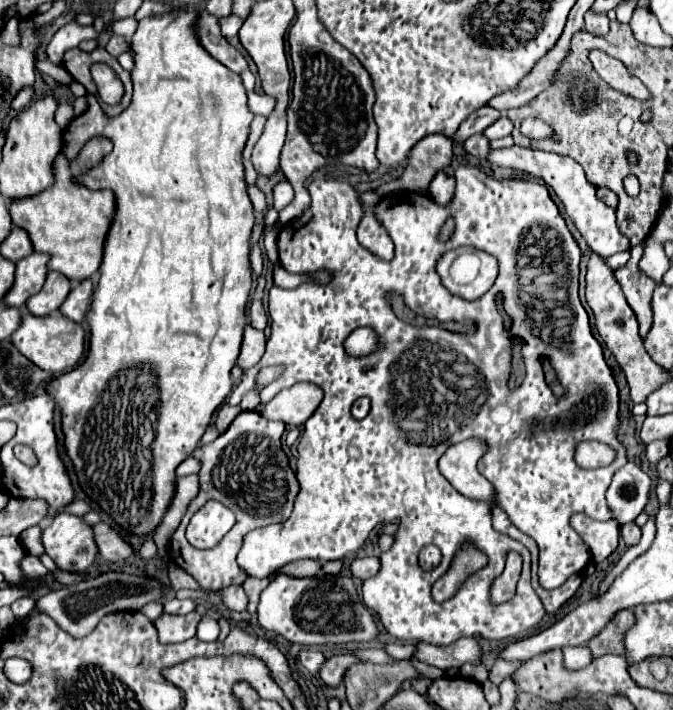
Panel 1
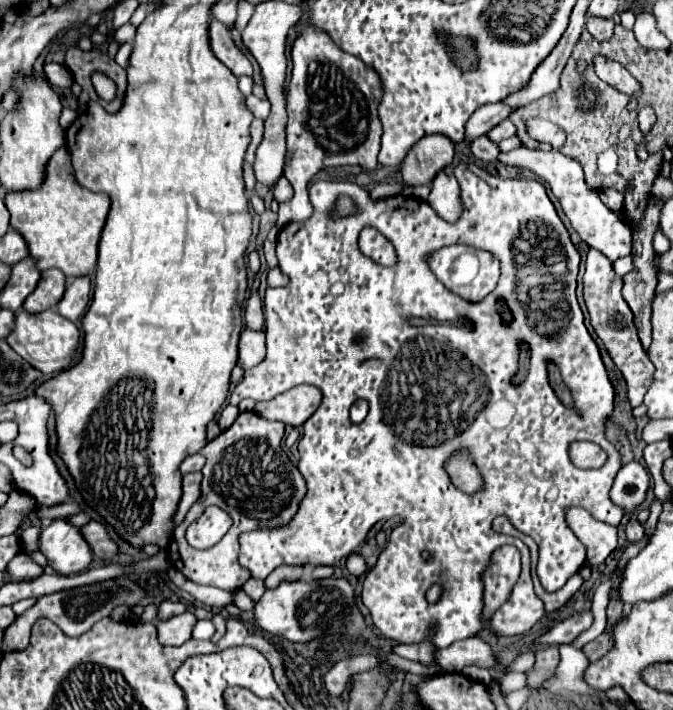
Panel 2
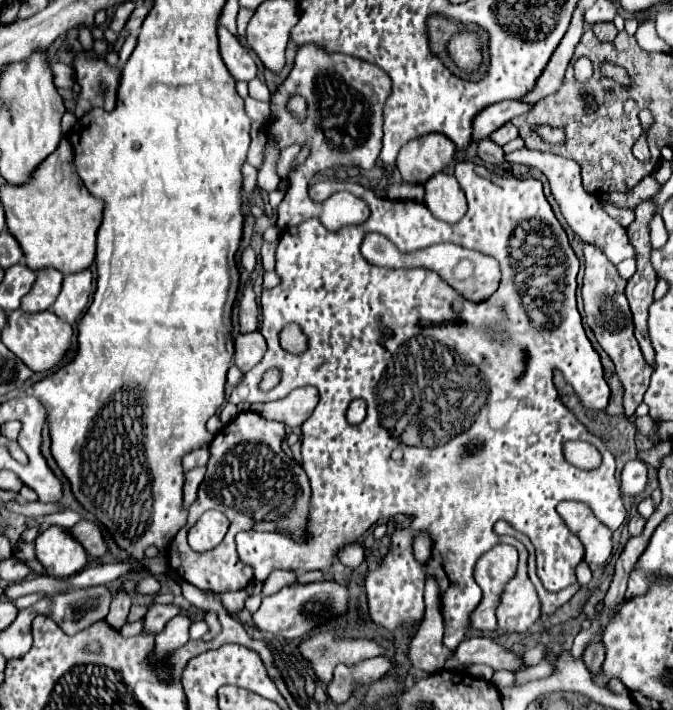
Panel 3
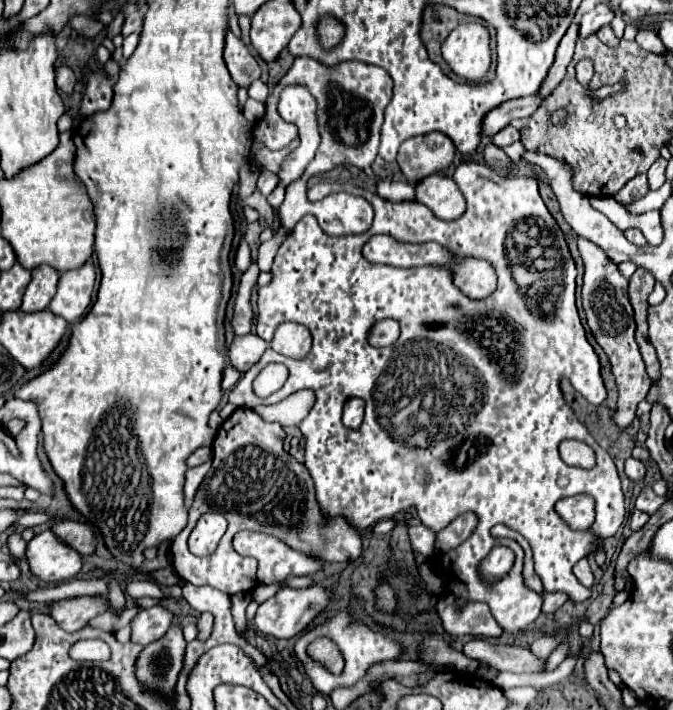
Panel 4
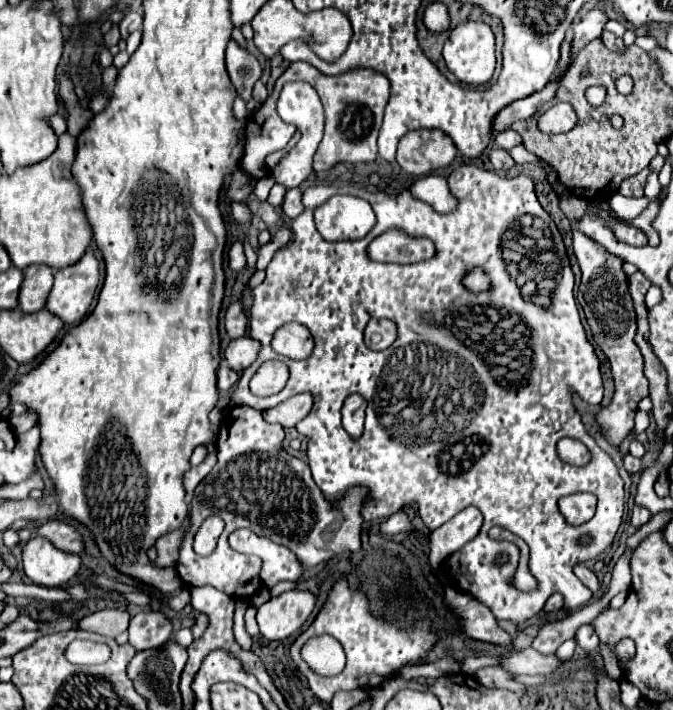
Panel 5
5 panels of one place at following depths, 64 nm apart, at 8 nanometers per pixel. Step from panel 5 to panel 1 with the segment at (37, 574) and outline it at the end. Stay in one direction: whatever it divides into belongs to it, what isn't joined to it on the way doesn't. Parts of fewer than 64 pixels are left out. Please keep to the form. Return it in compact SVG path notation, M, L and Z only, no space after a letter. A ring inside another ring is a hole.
M60 512L42 532L46 554L66 572L88 572L98 558L92 526L80 516Z

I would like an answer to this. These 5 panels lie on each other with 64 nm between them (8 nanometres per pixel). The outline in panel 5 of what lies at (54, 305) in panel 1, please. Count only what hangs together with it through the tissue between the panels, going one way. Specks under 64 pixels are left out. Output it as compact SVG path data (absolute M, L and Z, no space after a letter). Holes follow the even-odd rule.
M30 266L26 268L26 282L22 284L20 308L24 312L38 312L44 308L46 298L54 284L54 272L50 266Z

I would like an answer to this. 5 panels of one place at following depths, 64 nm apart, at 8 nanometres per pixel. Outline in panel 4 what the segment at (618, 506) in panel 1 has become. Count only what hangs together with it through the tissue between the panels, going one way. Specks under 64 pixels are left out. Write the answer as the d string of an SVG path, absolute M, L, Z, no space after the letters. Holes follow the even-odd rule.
M628 458L626 466L624 466L624 472L632 482L640 482L646 476L646 466L644 466L644 462L640 462L636 458Z

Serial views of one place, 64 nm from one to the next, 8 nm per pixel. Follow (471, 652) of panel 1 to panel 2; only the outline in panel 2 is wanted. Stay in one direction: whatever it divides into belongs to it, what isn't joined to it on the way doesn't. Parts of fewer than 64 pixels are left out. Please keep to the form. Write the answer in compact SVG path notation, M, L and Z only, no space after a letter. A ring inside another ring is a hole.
M470 636L454 642L448 648L436 648L434 662L444 672L460 672L464 666L470 666L470 664L490 668L496 664L496 658L492 656L490 646L482 638Z

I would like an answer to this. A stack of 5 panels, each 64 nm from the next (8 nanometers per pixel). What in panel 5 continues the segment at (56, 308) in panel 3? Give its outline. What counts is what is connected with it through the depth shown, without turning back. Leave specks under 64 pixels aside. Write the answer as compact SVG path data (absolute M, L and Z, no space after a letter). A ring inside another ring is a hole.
M92 252L64 270L56 270L54 288L48 296L46 308L60 316L66 324L78 324L88 314L100 278L100 262Z

